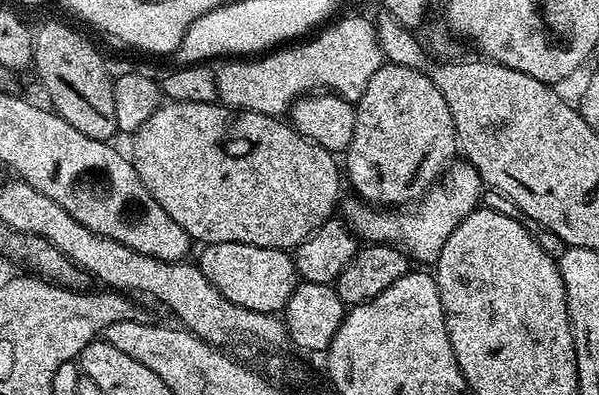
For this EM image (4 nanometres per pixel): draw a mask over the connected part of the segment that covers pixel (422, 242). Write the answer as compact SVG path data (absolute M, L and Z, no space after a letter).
M454 163L445 170L440 181L421 198L409 207L401 207L396 211L386 211L374 207L360 199L346 200L343 220L358 238L365 243L400 246L414 262L422 261L422 266L432 266L443 251L443 243L459 227L459 223L467 215L471 215L483 201L483 182L475 167L468 163Z

